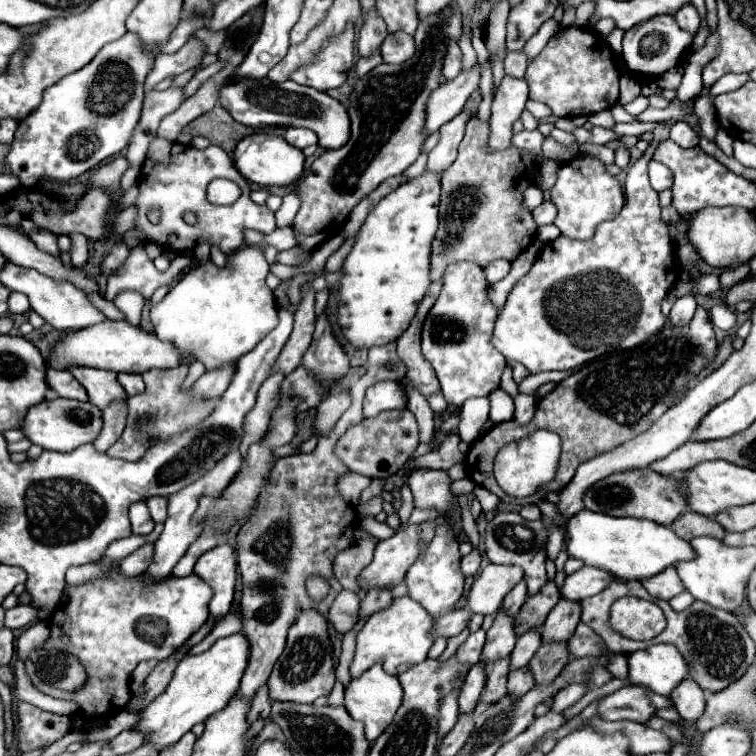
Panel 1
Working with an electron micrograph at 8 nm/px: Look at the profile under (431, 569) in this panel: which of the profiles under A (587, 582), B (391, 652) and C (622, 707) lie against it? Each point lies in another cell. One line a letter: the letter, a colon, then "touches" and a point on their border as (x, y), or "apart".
A: apart
B: touches (420, 605)
C: apart

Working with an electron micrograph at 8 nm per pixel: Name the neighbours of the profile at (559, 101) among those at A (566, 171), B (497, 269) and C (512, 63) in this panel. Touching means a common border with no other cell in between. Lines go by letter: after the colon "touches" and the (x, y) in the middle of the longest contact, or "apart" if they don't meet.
A: apart
B: apart
C: touches (525, 70)

